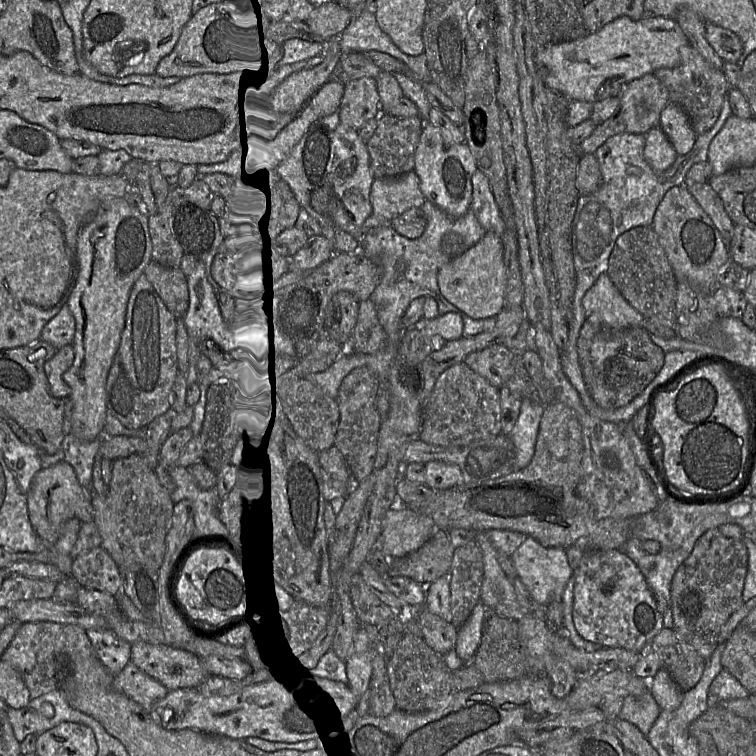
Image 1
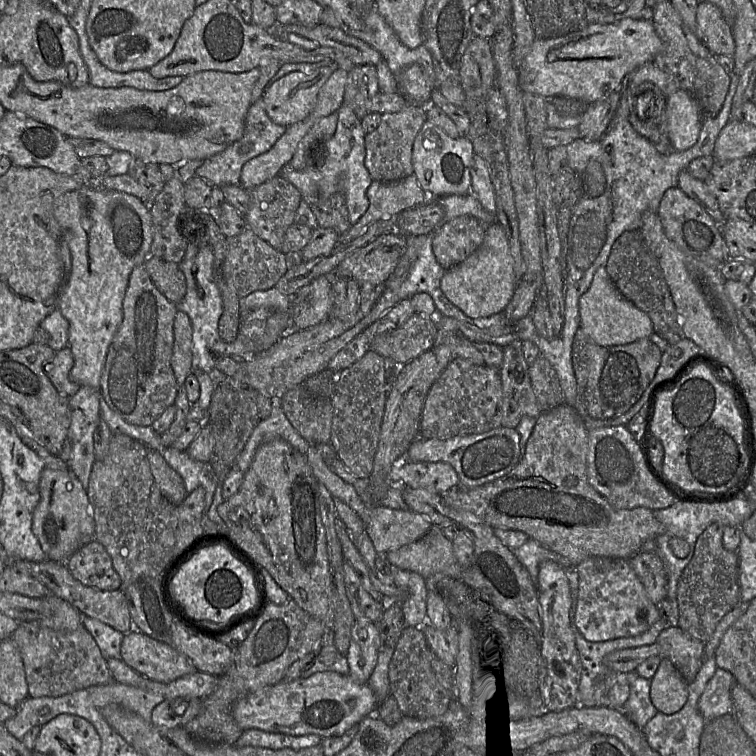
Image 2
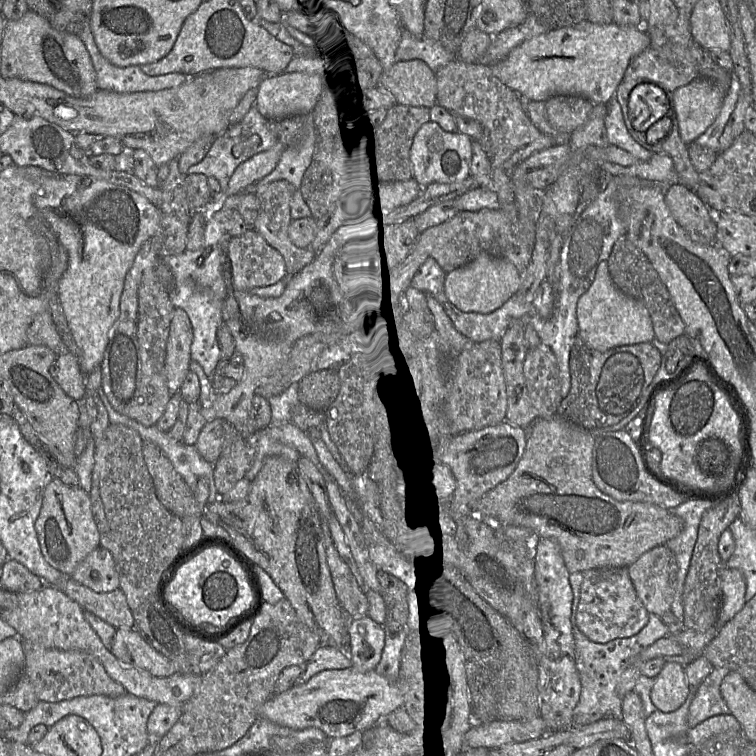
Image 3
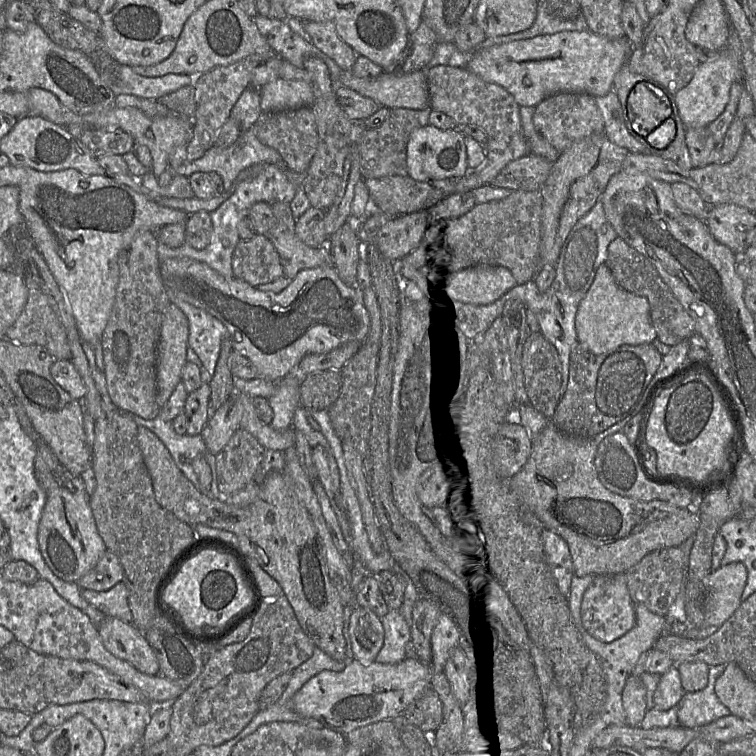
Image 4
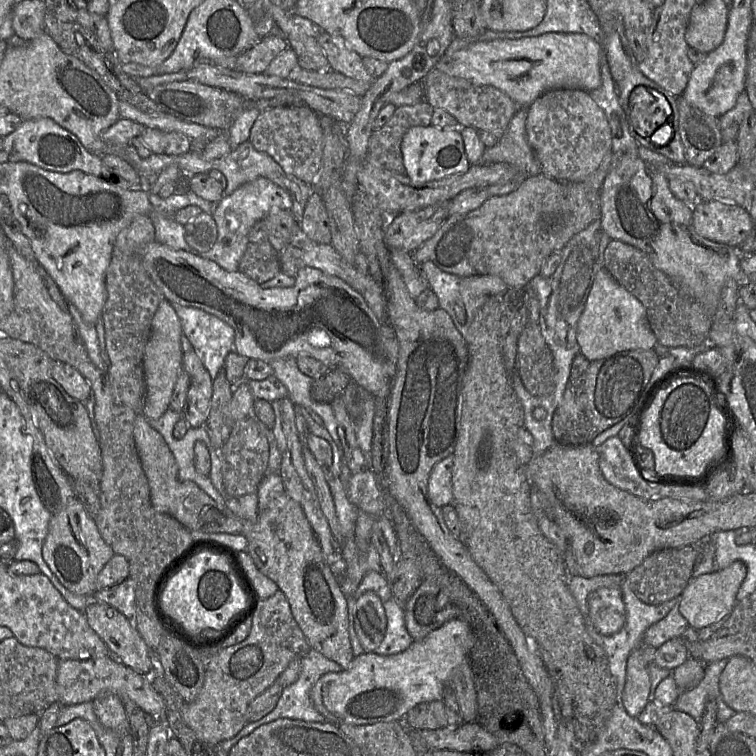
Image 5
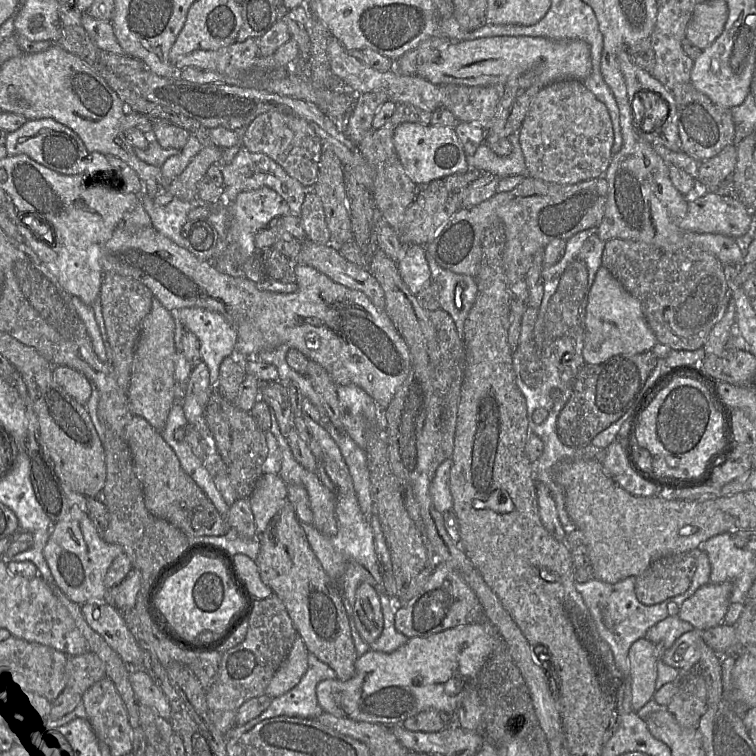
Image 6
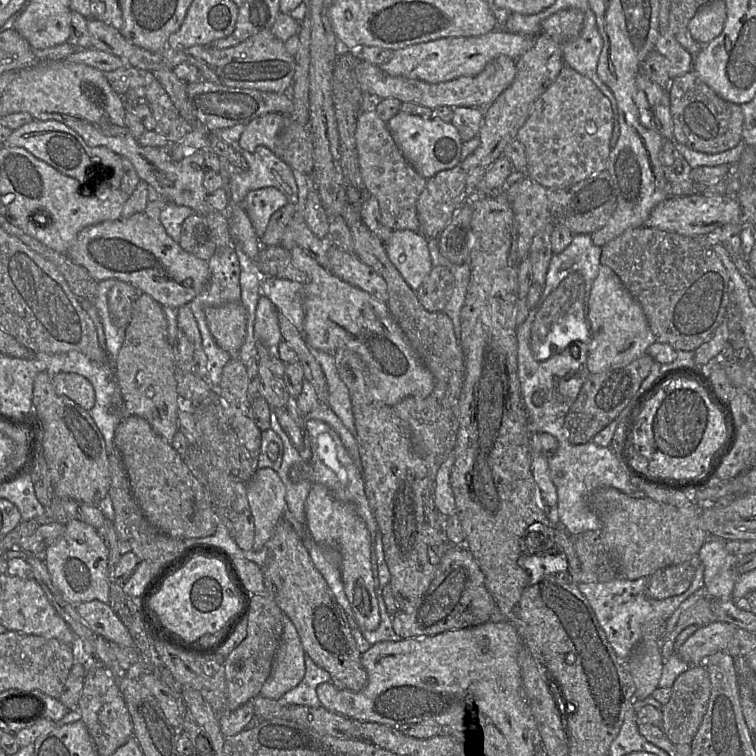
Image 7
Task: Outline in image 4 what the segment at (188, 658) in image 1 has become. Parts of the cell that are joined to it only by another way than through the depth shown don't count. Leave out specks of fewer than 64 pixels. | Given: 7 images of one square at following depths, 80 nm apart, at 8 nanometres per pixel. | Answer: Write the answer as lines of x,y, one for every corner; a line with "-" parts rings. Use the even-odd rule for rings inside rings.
106,616
97,629
104,646
115,657
130,663
145,674
161,675
152,646
133,623

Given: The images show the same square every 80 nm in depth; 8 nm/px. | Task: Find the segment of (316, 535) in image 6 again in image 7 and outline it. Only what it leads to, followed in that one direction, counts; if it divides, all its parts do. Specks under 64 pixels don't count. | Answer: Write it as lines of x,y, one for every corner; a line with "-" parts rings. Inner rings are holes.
287,512
284,514
284,519
292,525
299,535
315,568
321,573
331,592
335,596
337,603
345,612
358,650
361,654
365,653
371,645
361,634
360,630
355,627
353,611
344,591
341,575
342,557
340,552
333,547
317,544
309,534
306,525
299,523

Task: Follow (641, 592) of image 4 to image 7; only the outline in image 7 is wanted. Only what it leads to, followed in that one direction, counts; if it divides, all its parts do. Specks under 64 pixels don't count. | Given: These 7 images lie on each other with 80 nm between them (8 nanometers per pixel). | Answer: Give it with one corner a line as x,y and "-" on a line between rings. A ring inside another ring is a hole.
696,554
682,563
657,570
647,576
650,578
646,595
654,599
666,599
682,594
690,586
700,563

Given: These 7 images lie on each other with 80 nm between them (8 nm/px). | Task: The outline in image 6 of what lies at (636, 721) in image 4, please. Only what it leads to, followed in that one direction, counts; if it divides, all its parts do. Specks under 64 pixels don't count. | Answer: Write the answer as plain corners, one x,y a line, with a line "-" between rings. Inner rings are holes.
645,637
635,641
629,649
631,708
634,712
653,699
658,660
656,646

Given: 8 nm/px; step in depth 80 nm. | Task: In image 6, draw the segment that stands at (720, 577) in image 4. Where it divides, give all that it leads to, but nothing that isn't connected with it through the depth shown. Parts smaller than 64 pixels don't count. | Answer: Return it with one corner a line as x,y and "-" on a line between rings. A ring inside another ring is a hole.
707,583
687,598
676,615
695,629
706,630
723,622
730,602
732,583

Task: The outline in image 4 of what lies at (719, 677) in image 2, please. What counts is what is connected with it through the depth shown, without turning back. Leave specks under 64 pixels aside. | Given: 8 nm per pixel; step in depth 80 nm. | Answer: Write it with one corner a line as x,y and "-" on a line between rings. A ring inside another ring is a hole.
726,664
710,666
706,686
683,695
677,704
679,726
697,728
731,714
715,692
715,683
725,669

